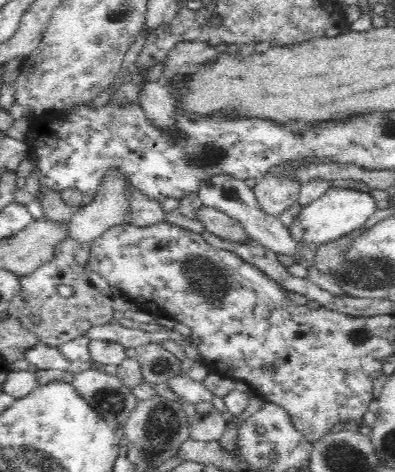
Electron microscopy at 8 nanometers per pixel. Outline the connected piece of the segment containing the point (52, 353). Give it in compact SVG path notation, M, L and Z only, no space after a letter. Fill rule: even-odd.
M41 342L28 347L22 353L22 361L33 365L33 367L38 367L39 370L44 369L51 374L67 376L68 378L87 368L104 371L107 375L119 375L119 366L97 362L67 361L58 348L49 347Z

